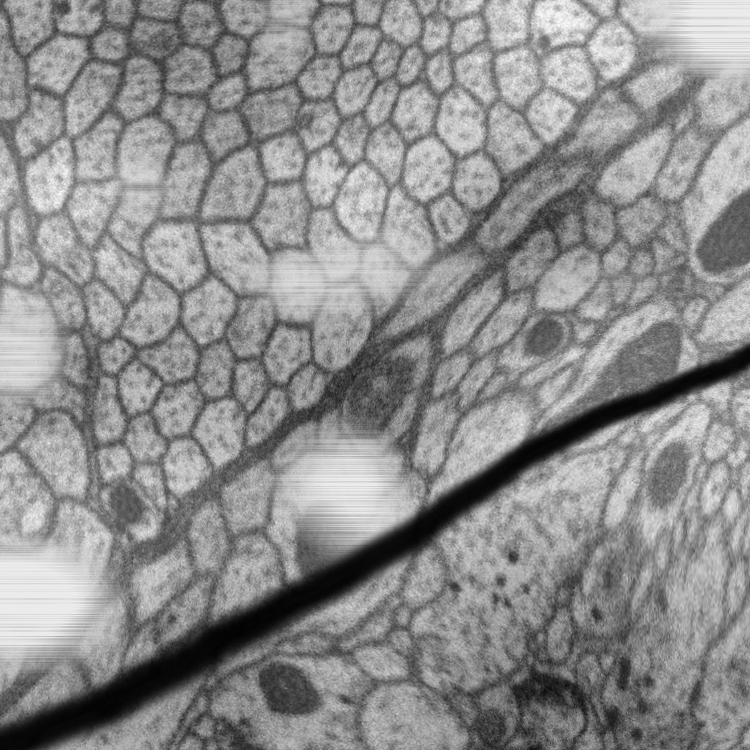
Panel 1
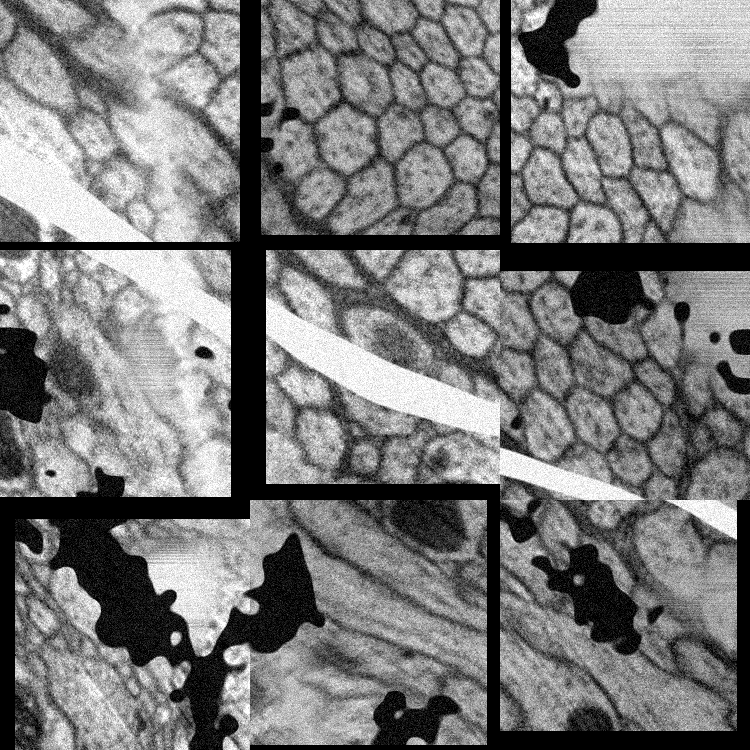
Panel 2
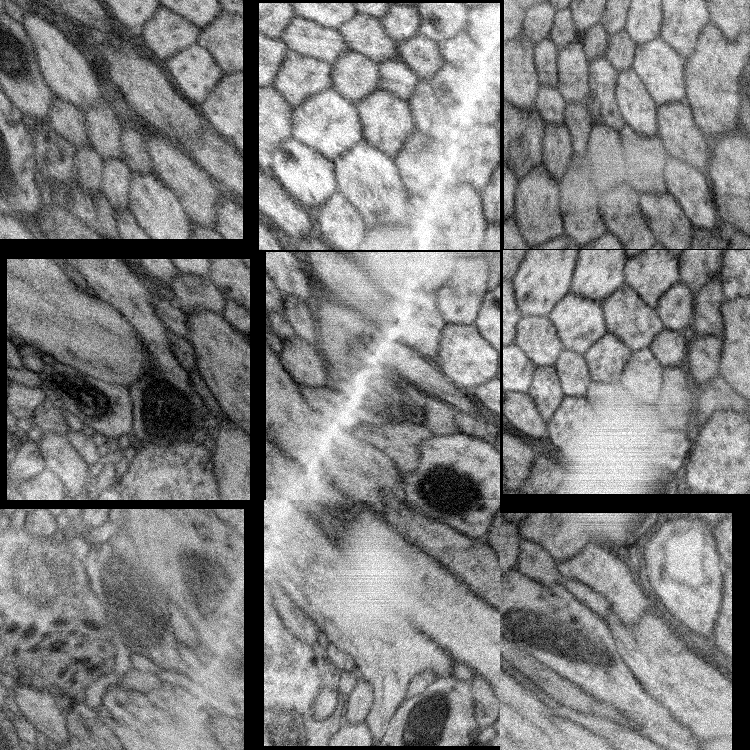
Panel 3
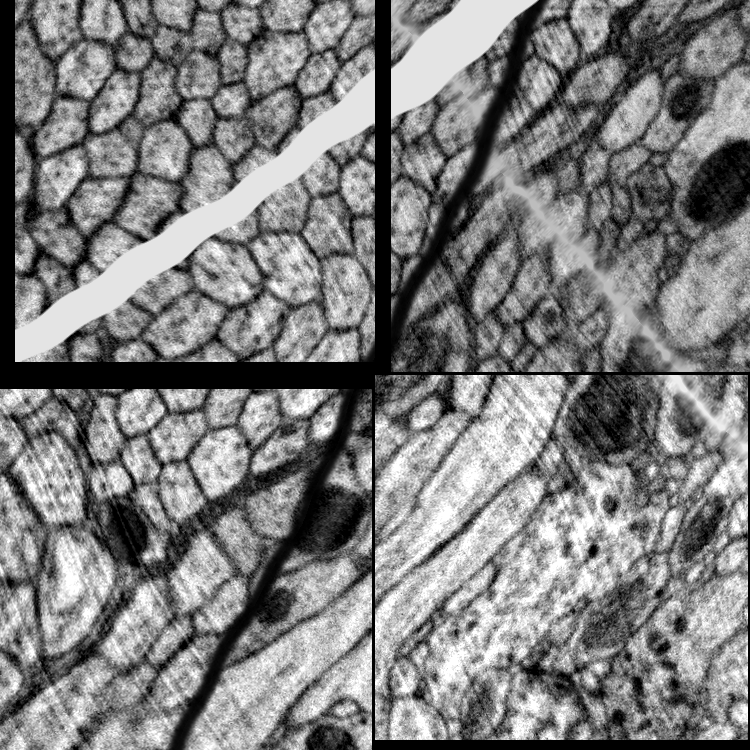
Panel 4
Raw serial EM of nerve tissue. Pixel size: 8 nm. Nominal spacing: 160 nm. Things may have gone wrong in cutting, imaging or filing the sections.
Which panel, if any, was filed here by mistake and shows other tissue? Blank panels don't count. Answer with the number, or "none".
none

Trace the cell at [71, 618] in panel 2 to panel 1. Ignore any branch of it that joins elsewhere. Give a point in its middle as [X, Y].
[670, 469]

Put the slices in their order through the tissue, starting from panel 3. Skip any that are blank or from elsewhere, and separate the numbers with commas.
3, 4, 1, 2

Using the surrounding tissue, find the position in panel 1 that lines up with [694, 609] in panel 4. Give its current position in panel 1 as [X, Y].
[686, 571]

